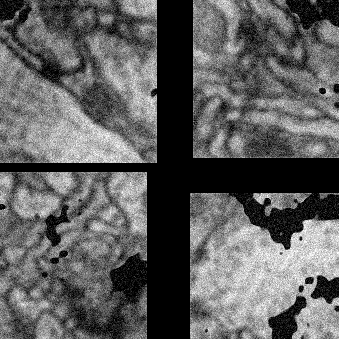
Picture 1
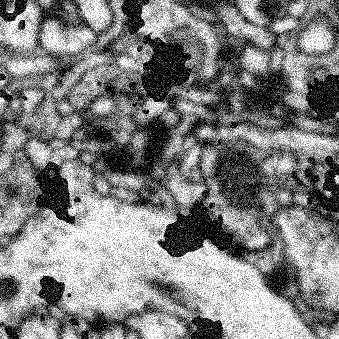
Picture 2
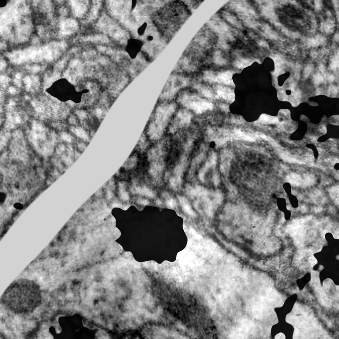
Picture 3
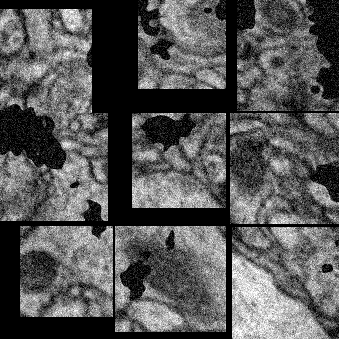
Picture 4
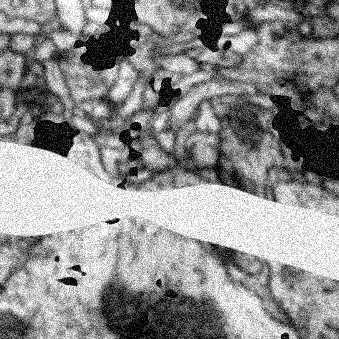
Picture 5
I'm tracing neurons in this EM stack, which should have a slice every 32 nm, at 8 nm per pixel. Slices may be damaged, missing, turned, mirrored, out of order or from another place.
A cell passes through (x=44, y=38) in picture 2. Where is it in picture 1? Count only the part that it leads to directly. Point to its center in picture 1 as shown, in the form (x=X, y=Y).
(x=26, y=205)

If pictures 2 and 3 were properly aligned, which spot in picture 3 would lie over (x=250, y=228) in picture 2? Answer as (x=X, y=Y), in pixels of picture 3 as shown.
(x=267, y=236)

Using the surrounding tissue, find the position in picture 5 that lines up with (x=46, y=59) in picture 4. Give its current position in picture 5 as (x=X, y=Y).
(x=76, y=31)

